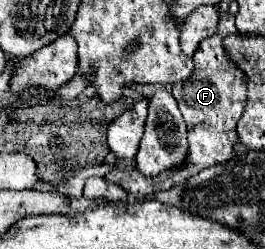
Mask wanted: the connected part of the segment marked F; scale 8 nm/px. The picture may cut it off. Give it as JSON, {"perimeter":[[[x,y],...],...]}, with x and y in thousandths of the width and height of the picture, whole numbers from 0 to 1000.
{"perimeter":[[[823,137],[808,153],[762,161],[725,241],[732,241],[732,281],[717,313],[649,345],[649,378],[709,498],[709,578],[717,578],[709,659],[687,667],[679,683],[626,683],[619,699],[596,699],[589,715],[543,715],[543,699],[528,699],[521,675],[438,675],[415,699],[400,699],[408,731],[460,747],[506,803],[543,803],[551,787],[589,779],[604,763],[642,763],[657,739],[694,739],[717,707],[740,707],[747,691],[808,659],[853,651],[883,627],[875,578],[891,578],[898,562],[891,490],[913,466],[913,442],[928,426],[936,313],[860,233],[860,209]]]}

